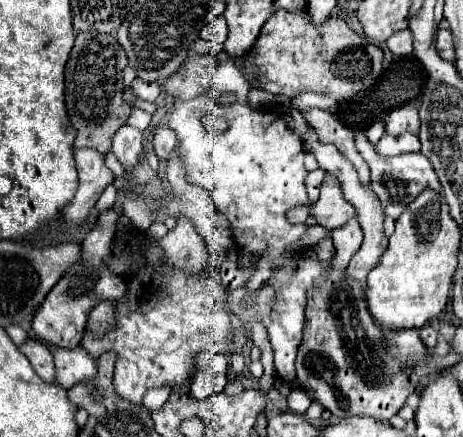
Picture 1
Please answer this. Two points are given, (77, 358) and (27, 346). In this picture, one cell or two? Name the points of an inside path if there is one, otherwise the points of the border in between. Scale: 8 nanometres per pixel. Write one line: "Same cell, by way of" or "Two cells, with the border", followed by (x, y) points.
Two cells, with the border (53, 349), (53, 366), (55, 366), (53, 382)

